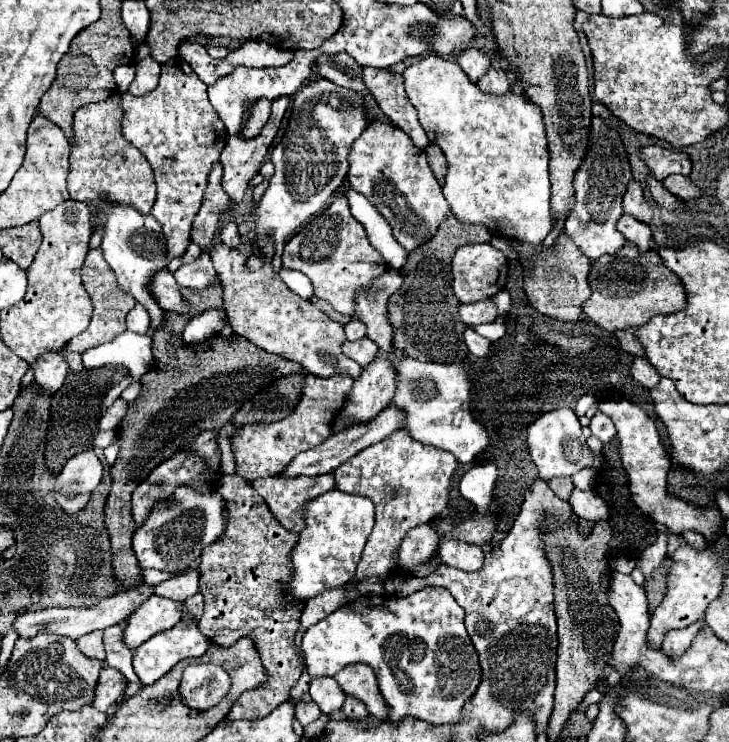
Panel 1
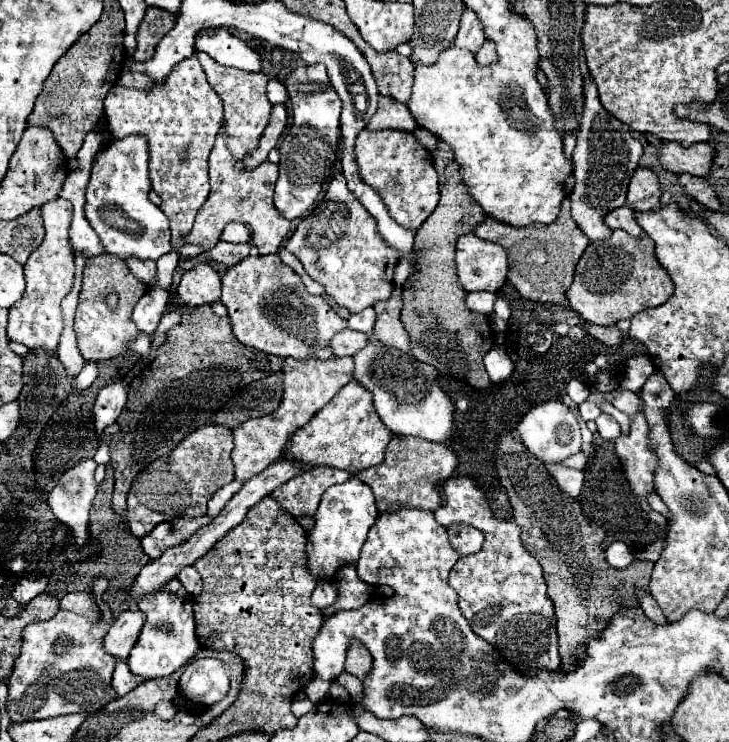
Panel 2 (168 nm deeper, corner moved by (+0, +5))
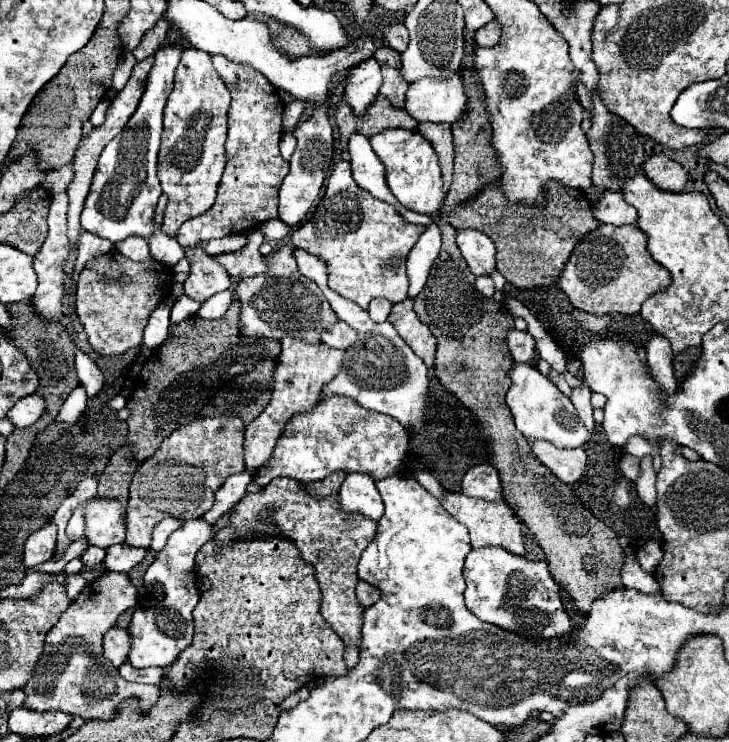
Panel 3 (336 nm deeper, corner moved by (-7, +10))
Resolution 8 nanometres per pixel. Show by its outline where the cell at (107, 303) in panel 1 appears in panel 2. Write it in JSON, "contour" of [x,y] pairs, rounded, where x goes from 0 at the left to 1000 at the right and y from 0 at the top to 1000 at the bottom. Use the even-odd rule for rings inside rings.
{"contour":[[[145,341],[118,352],[110,408],[107,408],[104,433],[102,433],[107,470],[118,487],[154,484],[154,481],[162,481],[170,476],[178,454],[184,454],[189,449],[178,425],[181,425],[184,411],[189,408],[189,403],[198,395],[200,395],[200,384],[192,381],[181,371],[181,365],[173,360],[170,352],[159,352],[159,346],[151,346]],[[151,395],[162,398],[162,416],[159,419],[151,419],[145,411],[145,400]]]}

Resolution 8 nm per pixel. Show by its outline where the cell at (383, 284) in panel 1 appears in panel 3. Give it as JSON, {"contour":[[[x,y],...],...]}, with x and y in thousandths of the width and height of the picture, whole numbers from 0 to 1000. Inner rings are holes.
{"contour":[[[558,402],[556,407],[547,407],[539,412],[534,434],[545,442],[547,453],[564,466],[564,472],[586,491],[586,496],[597,493],[597,472],[599,472],[599,458],[580,437],[572,423],[567,420],[567,404]]]}

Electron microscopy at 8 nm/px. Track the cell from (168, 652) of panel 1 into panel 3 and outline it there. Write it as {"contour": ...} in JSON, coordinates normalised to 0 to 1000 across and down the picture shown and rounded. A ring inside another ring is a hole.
{"contour":[[[278,698],[254,701],[251,712],[240,714],[232,722],[226,739],[213,747],[213,757],[199,771],[199,795],[202,801],[213,803],[213,814],[202,819],[188,819],[177,841],[180,876],[174,892],[182,900],[232,900],[243,889],[243,884],[262,868],[267,854],[262,825],[273,811],[267,747],[289,725],[289,706],[284,706]]]}

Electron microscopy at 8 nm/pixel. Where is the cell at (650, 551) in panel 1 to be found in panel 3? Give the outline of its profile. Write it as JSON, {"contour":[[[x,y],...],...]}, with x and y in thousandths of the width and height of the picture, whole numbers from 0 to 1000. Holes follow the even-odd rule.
{"contour":[[[882,617],[882,620],[879,620],[877,644],[871,647],[871,658],[874,658],[877,671],[879,671],[882,677],[888,677],[890,682],[898,682],[898,677],[901,677],[898,647],[901,647],[901,639],[898,639],[898,633],[896,633],[893,617]]]}

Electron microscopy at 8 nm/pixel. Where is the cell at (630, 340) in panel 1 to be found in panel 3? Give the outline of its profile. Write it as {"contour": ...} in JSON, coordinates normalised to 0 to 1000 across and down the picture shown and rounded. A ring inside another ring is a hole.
{"contour":[[[791,415],[783,418],[783,426],[786,426],[802,445],[811,445],[811,447],[824,447],[824,445],[830,445],[830,442],[838,437],[838,429],[835,429],[835,426],[813,426],[813,423],[800,420],[800,418],[791,418]]]}

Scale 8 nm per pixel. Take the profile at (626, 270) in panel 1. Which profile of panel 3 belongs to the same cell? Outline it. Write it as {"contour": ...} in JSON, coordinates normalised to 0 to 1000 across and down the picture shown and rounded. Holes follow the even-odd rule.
{"contour":[[[822,302],[791,326],[767,372],[767,388],[778,396],[781,407],[811,423],[874,423],[879,410],[896,394],[912,388],[915,380],[920,380],[920,369],[888,340],[885,315],[874,305],[835,302]]]}

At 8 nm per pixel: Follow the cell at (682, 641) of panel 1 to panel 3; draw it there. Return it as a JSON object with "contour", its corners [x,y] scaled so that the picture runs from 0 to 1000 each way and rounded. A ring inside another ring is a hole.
{"contour":[[[857,739],[857,760],[852,765],[852,782],[855,782],[855,790],[871,792],[885,801],[896,801],[904,795],[904,787],[896,779],[896,774],[888,774],[885,768],[879,768],[868,739]]]}

